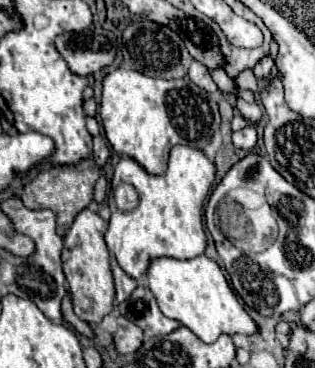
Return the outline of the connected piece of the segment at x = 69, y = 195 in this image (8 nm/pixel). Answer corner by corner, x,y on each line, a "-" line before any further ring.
90,158
78,162
72,168
64,168
64,166
48,168
46,166
46,168
40,168
40,172
24,186
22,202
30,210
42,210
42,208
52,210
56,214
56,232
64,236
70,224
74,222
76,214
88,208
88,204
94,200
94,184
98,178
100,178
100,166

